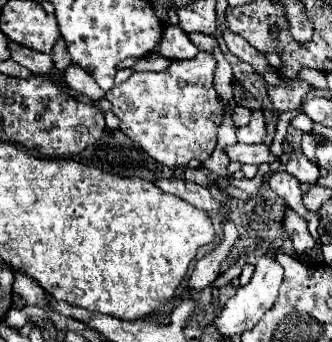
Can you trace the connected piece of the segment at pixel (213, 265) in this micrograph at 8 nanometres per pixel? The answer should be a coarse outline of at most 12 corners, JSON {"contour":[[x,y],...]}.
{"contour":[[232,222],[224,226],[224,240],[214,252],[196,262],[186,286],[190,294],[204,290],[218,278],[238,238]]}

